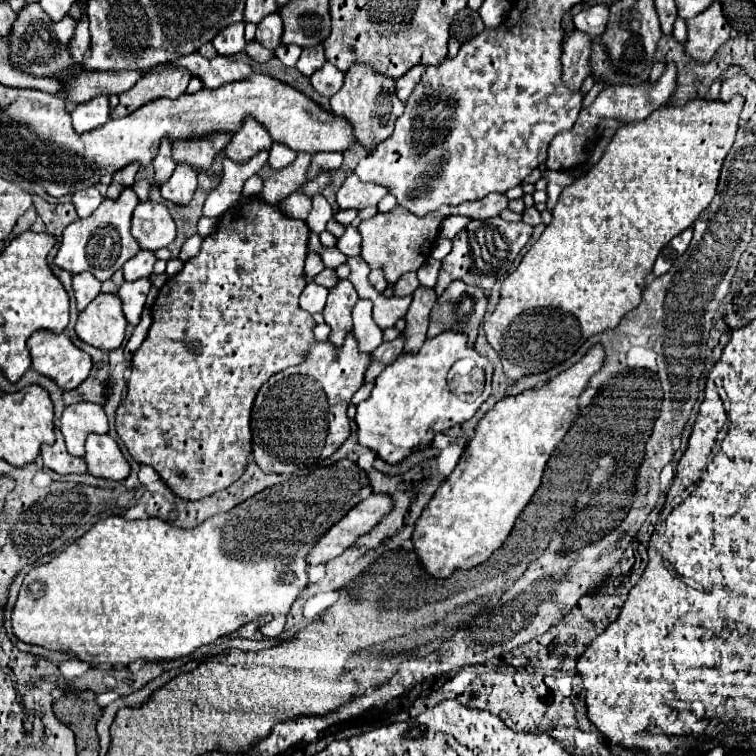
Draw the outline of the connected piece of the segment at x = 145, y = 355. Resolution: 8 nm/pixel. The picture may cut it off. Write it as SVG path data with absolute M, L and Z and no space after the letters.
M249 196L249 198L237 202L233 208L229 208L217 220L215 232L203 240L199 254L193 256L191 260L187 260L183 270L179 274L175 274L173 278L169 278L165 282L165 286L159 290L159 296L153 304L153 324L149 328L145 342L135 352L133 362L131 362L131 376L127 380L129 392L117 410L117 434L125 442L129 454L137 462L153 466L159 472L161 480L181 498L187 498L187 500L205 498L213 492L219 492L219 490L231 486L245 472L245 466L251 456L249 418L251 418L253 398L257 396L261 384L265 384L271 374L301 362L303 350L307 350L307 346L311 342L315 342L315 336L313 336L315 320L309 312L303 312L299 306L299 294L305 288L305 280L301 278L301 274L303 274L303 264L305 264L305 254L307 254L307 240L309 240L309 228L303 220L285 216L285 212L281 210L279 204L263 202L261 196Z

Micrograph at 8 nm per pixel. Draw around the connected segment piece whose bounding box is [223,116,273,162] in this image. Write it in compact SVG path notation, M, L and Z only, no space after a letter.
M245 118L241 128L233 132L229 146L225 146L225 154L235 162L245 162L259 150L269 150L273 140L269 138L269 132L265 132L263 124L259 124L255 118Z

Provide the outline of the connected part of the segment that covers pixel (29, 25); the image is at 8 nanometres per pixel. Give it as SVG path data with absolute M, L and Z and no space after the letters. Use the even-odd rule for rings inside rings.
M39 2L25 4L17 14L17 18L15 18L13 26L11 26L11 32L7 34L7 36L11 36L9 38L11 64L17 66L17 70L21 70L25 74L31 74L31 76L37 76L37 78L67 74L75 64L75 60L73 60L73 56L69 52L69 42L75 36L75 26L77 26L77 22L69 14L61 22L53 22L41 10ZM23 36L29 36L29 40L23 42L21 40Z

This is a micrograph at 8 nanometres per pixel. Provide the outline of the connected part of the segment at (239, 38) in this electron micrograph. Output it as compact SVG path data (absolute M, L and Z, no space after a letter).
M243 22L229 24L225 30L221 30L221 32L213 38L213 46L215 46L217 52L223 54L223 56L231 56L231 54L241 52L241 50L245 48Z

